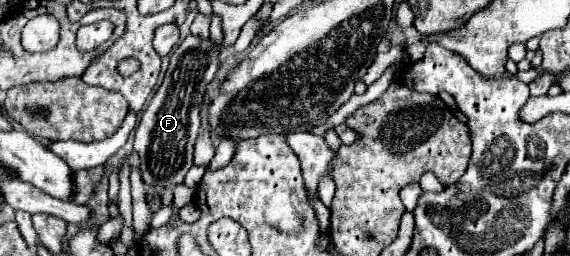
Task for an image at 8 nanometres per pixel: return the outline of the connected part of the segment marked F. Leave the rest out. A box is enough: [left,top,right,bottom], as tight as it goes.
[134,34,218,188]

